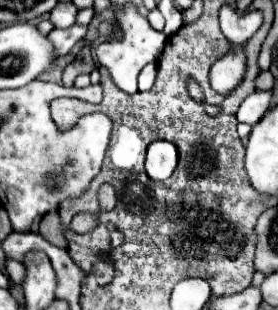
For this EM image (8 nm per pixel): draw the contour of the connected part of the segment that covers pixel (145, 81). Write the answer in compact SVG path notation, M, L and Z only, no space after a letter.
M150 63L150 65L146 65L146 67L142 69L140 81L138 81L138 89L140 89L140 91L146 91L146 89L150 89L150 87L154 85L154 69L158 69L156 63Z

